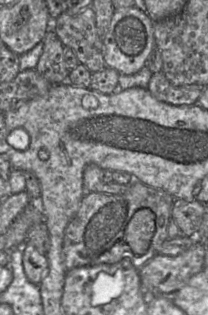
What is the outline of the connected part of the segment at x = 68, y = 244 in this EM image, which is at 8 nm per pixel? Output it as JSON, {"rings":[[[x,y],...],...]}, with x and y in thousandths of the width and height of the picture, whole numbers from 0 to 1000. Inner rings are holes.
{"rings":[[[639,571],[582,616],[413,610],[380,667],[332,705],[303,762],[308,835],[322,860],[394,844],[558,838],[591,819],[630,822],[635,838],[683,851],[740,819],[808,752],[808,717],[827,692],[841,629],[774,600],[750,600]],[[688,660],[736,670],[750,689],[750,730],[716,790],[683,810],[644,810],[601,768],[601,733],[644,679]]]}

